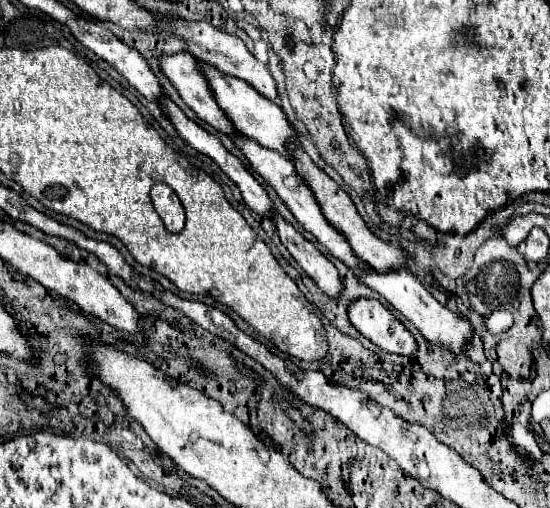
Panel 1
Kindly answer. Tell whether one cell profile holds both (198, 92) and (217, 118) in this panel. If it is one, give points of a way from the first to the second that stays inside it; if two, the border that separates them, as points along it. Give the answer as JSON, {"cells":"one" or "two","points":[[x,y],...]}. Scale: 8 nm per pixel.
{"cells":"one","points":[[209,103]]}

